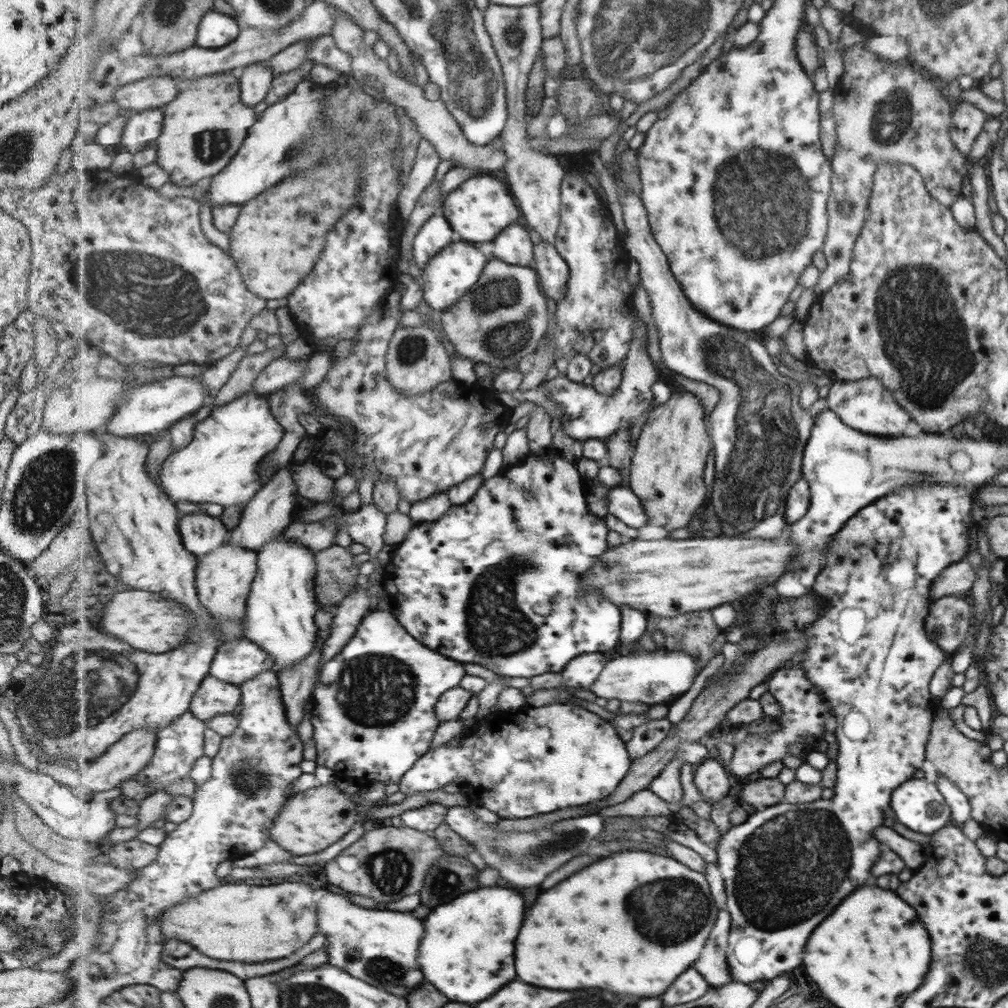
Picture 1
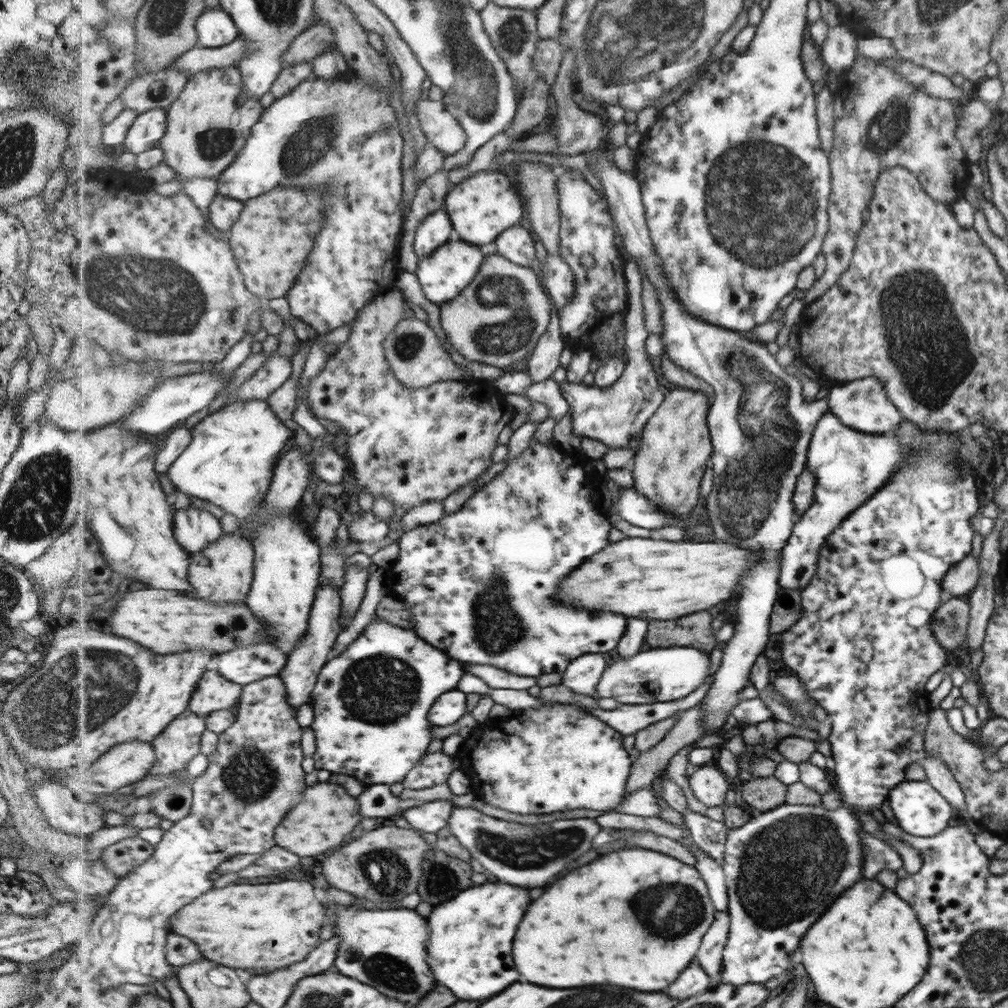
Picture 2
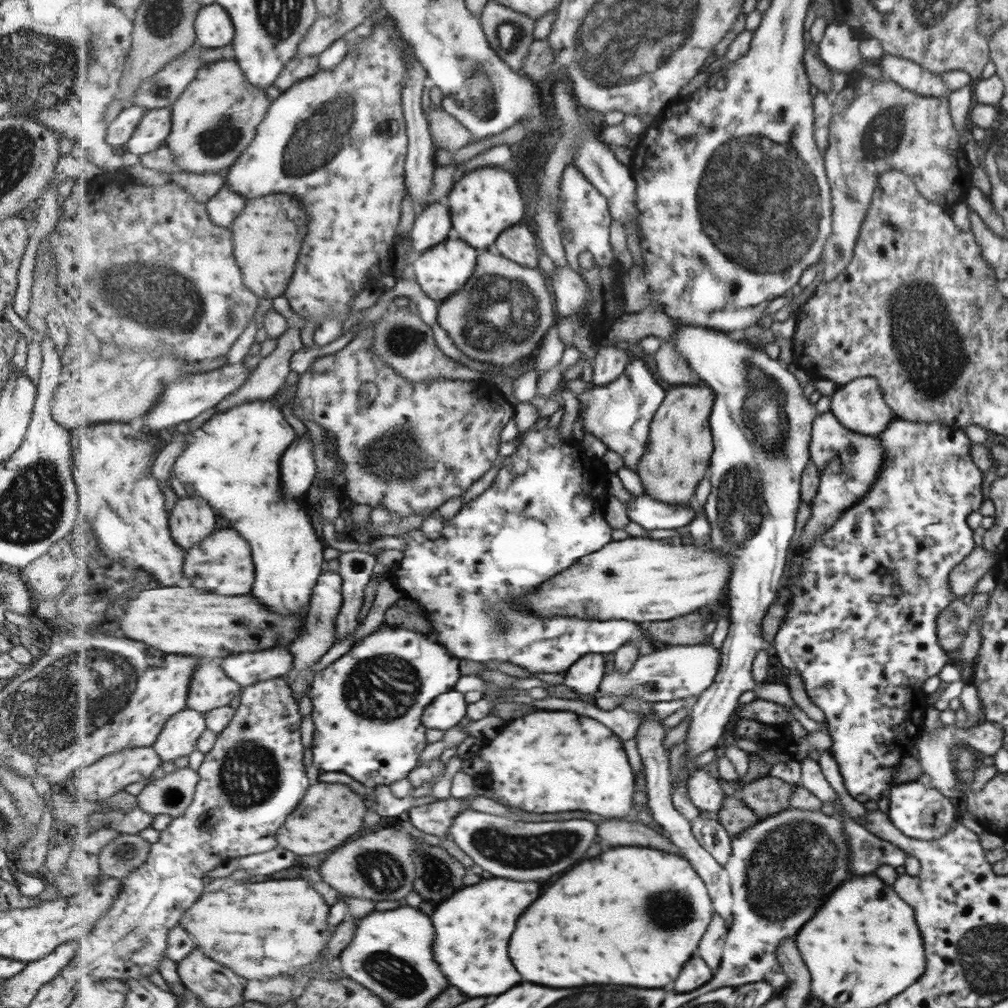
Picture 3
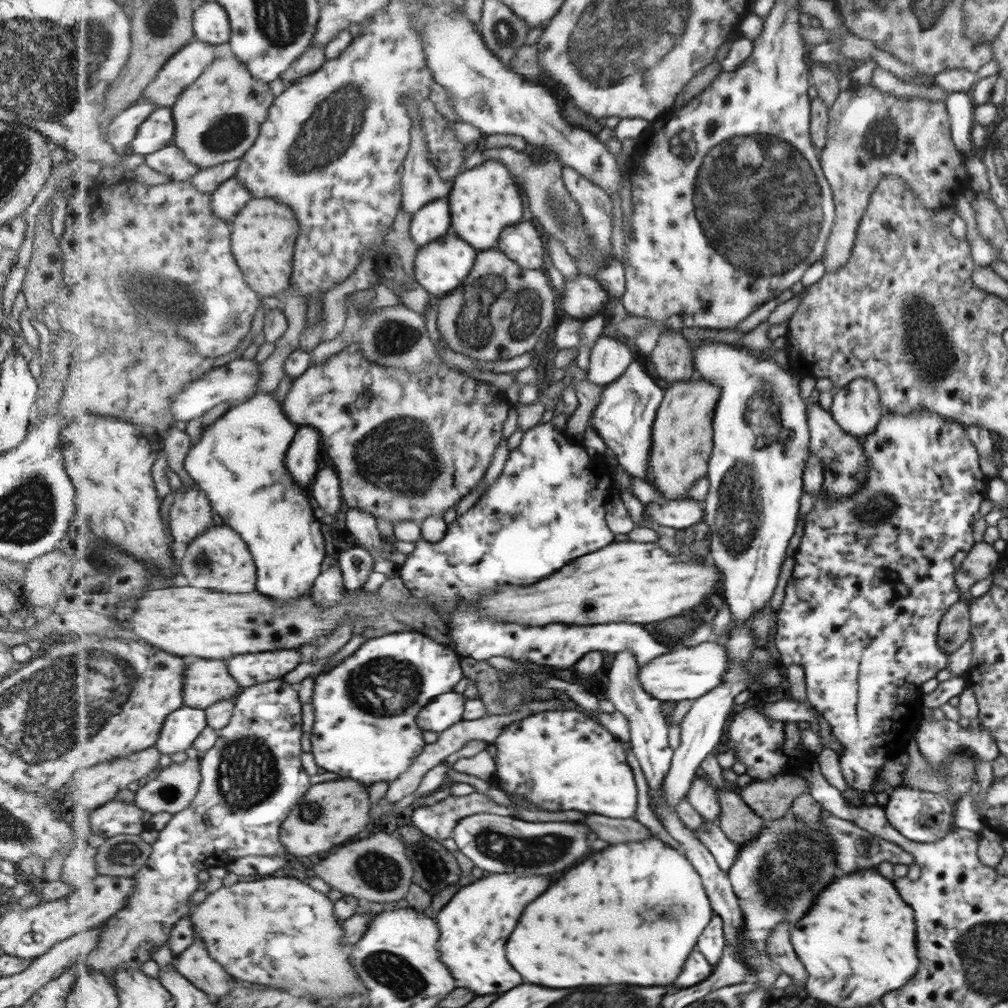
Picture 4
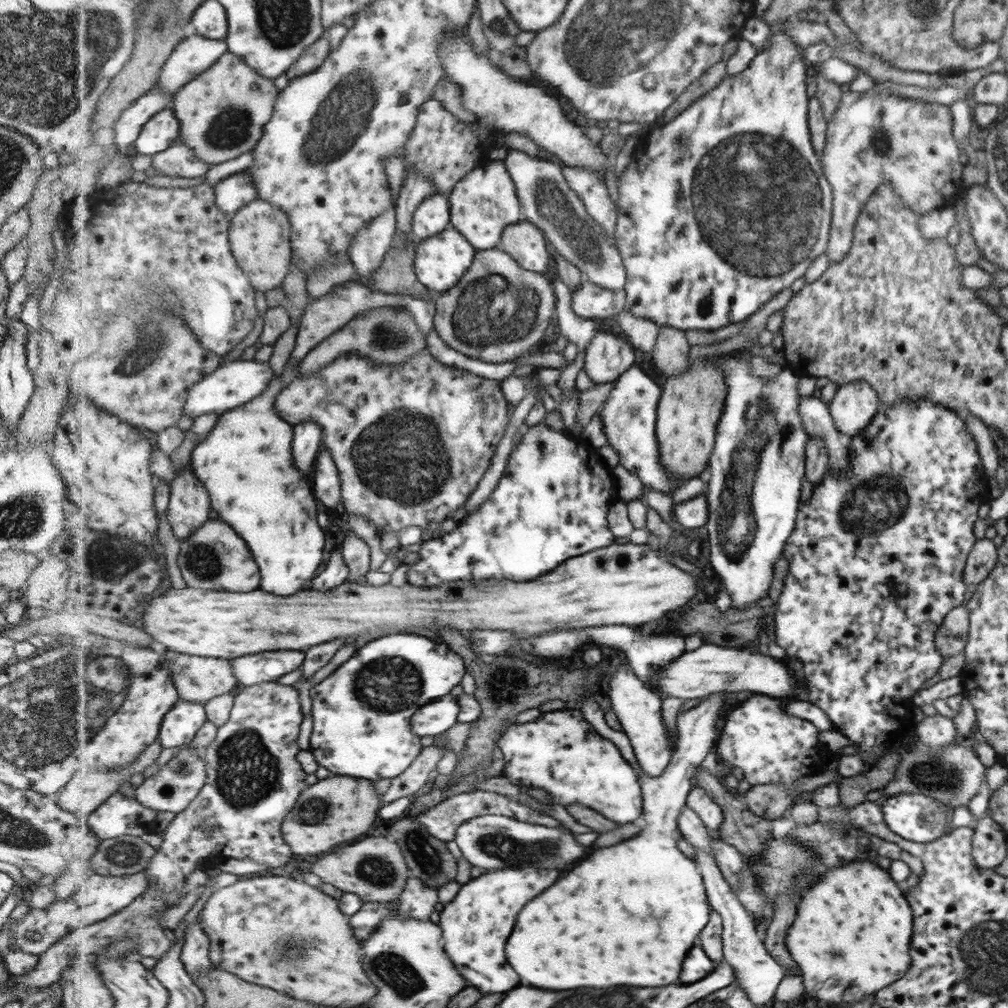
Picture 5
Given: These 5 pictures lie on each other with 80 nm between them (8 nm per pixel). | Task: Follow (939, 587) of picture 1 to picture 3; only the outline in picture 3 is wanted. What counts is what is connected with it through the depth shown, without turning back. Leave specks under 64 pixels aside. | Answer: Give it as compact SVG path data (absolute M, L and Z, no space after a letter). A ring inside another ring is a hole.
M977 546L960 562L948 577L948 585L955 597L963 597L972 592L974 584L995 565L994 556L982 546Z

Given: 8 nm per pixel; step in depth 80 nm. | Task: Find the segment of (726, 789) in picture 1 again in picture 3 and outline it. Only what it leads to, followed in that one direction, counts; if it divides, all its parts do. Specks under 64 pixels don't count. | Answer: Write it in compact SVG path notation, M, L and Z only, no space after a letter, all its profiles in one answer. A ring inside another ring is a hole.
M699 767L689 779L687 789L690 799L701 812L719 813L724 808L727 795L721 788L720 778L713 778L706 767Z

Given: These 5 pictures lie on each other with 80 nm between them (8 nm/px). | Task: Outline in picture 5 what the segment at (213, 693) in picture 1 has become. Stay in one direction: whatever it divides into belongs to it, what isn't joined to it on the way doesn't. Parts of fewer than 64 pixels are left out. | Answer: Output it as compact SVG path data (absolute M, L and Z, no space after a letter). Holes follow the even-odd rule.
M167 651L180 698L206 704L209 699L231 692L238 678L229 659L198 657Z

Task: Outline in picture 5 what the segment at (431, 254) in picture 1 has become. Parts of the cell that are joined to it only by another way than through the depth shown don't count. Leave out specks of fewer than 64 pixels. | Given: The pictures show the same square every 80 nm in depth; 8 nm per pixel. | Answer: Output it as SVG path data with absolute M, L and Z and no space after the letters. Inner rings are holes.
M443 193L425 198L414 214L413 232L419 241L443 232L450 222L450 199Z

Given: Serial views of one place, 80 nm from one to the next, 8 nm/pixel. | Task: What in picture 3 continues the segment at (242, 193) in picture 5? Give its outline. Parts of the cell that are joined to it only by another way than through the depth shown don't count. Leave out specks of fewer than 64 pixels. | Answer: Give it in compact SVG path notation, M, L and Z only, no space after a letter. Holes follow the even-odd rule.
M223 185L221 190L206 204L210 217L219 225L231 227L235 218L244 212L248 198L233 187Z

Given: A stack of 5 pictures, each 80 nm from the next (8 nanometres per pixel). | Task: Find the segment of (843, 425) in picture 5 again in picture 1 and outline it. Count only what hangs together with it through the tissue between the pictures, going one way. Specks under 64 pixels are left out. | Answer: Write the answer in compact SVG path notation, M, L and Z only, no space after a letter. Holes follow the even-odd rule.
M867 377L860 381L830 379L828 392L824 399L828 410L835 412L853 430L879 437L898 437L903 434L905 424L911 421L909 414L897 404L892 392L878 378Z

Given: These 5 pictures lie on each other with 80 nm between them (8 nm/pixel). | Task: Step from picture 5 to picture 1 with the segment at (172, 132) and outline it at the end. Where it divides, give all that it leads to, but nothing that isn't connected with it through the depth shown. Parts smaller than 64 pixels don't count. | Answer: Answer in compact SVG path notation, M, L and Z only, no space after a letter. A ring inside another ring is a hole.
M164 108L131 113L120 148L137 154L155 144L164 129Z

